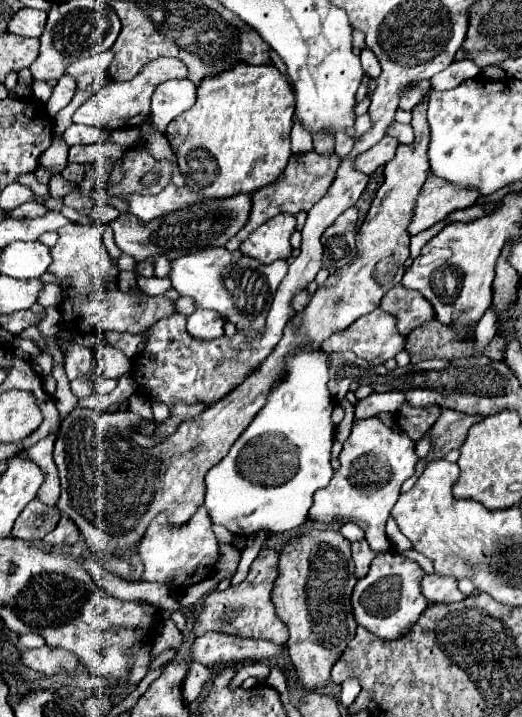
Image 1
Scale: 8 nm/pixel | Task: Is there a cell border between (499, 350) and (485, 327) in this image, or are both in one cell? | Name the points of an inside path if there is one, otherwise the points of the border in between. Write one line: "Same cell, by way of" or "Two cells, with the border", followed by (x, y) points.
Two cells, with the border (482, 355), (482, 349), (486, 348), (491, 343), (491, 340), (500, 333)

